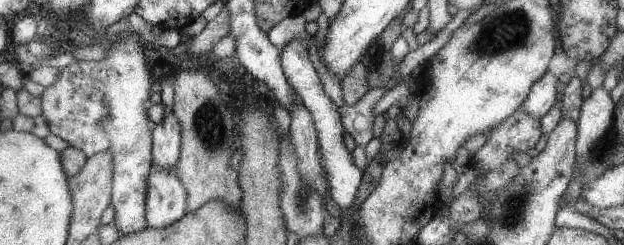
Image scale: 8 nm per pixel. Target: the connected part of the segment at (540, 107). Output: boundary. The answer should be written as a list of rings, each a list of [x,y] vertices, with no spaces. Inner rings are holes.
[[[546,71],[528,91],[527,97],[520,107],[539,119],[540,114],[546,114],[548,108],[556,100],[556,82],[558,82],[557,77]]]

